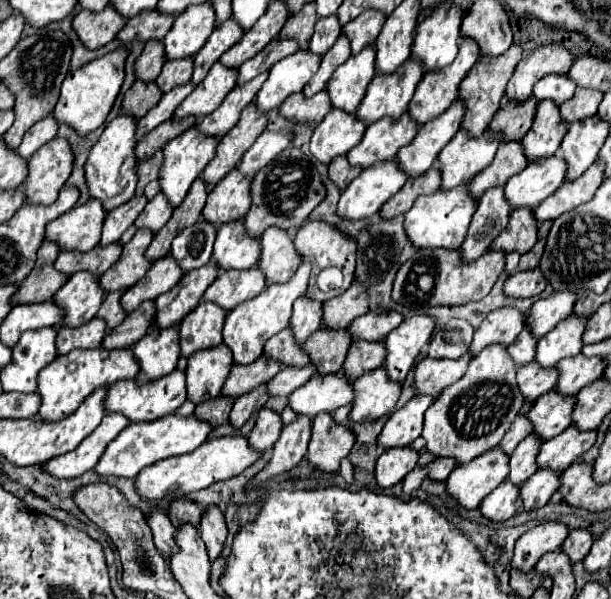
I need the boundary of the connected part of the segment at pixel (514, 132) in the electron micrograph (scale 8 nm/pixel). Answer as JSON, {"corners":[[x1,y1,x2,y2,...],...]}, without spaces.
{"corners":[[529,98,521,106,507,102,507,106,497,110,495,118,489,124,489,132,501,134,503,142,511,142,511,140,519,142,531,126,535,106,537,106,537,102,533,98]]}

